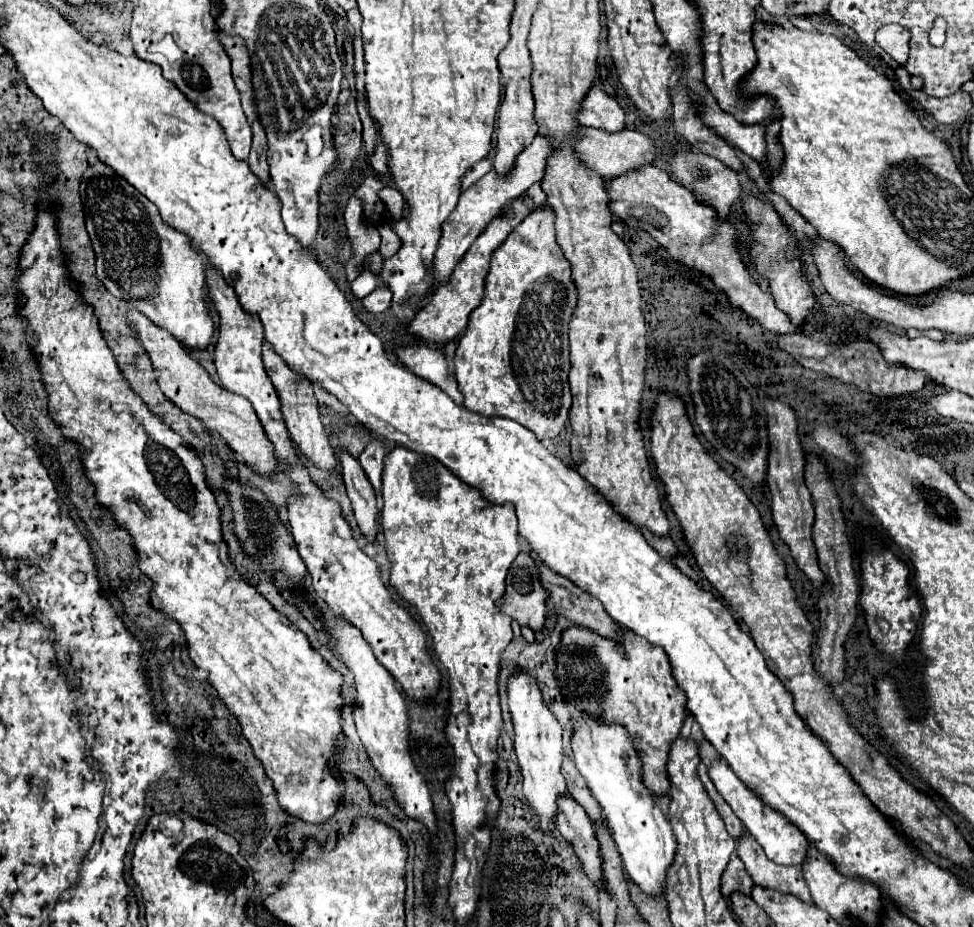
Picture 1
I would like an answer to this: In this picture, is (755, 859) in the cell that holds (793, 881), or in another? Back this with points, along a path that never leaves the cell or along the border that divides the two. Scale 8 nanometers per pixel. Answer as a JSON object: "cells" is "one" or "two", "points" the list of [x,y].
{"cells":"one","points":[[769,874]]}

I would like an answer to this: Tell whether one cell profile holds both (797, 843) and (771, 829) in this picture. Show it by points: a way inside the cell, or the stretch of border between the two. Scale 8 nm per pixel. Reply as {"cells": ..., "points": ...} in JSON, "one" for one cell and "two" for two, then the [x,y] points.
{"cells":"one","points":[[778,845]]}

